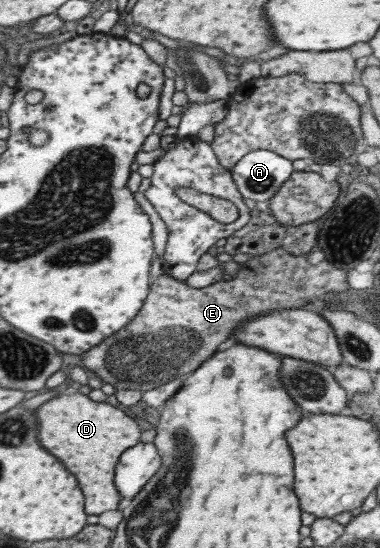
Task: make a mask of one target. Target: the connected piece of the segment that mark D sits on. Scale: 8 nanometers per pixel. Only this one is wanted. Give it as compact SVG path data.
M78 391L57 394L39 405L34 416L36 441L77 478L85 496L85 514L98 515L105 510L115 510L121 498L113 484L114 466L124 450L140 442L136 418L115 403L94 402Z

